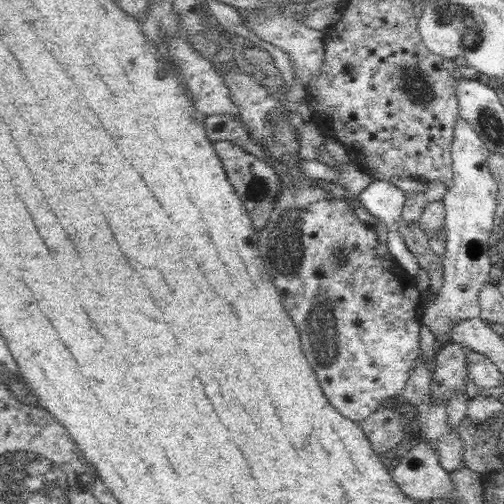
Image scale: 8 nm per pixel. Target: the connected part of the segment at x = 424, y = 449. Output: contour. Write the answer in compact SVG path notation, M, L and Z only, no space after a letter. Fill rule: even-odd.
M421 441L413 447L404 449L400 455L400 462L391 472L392 478L402 492L412 497L417 502L435 498L452 499L456 496L456 490L453 490L450 473L442 468L438 461L437 447L430 446L430 442Z

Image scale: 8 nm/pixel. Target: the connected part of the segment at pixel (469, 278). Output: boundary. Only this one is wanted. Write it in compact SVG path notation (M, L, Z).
M459 116L454 126L452 142L453 184L443 196L445 206L446 250L444 263L444 284L437 297L425 304L423 324L439 340L446 340L450 330L462 320L480 317L480 289L490 278L490 234L494 228L499 187L491 175L487 156L488 148L478 136L474 127Z

